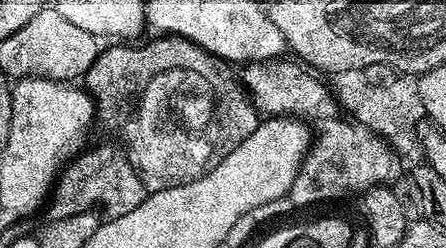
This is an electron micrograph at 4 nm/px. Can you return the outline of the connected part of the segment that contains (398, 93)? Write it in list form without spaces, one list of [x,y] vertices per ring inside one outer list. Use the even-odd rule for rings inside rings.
[[[345,69],[334,72],[331,79],[331,89],[338,104],[349,111],[347,113],[354,122],[365,124],[371,131],[382,136],[401,157],[408,157],[417,151],[419,121],[424,120],[426,111],[416,76],[400,74],[393,85],[374,85],[364,80],[363,69]]]

